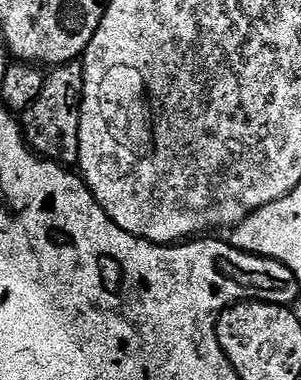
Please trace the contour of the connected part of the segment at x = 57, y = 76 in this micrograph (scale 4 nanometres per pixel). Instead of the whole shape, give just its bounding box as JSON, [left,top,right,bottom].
[19,61,85,168]

